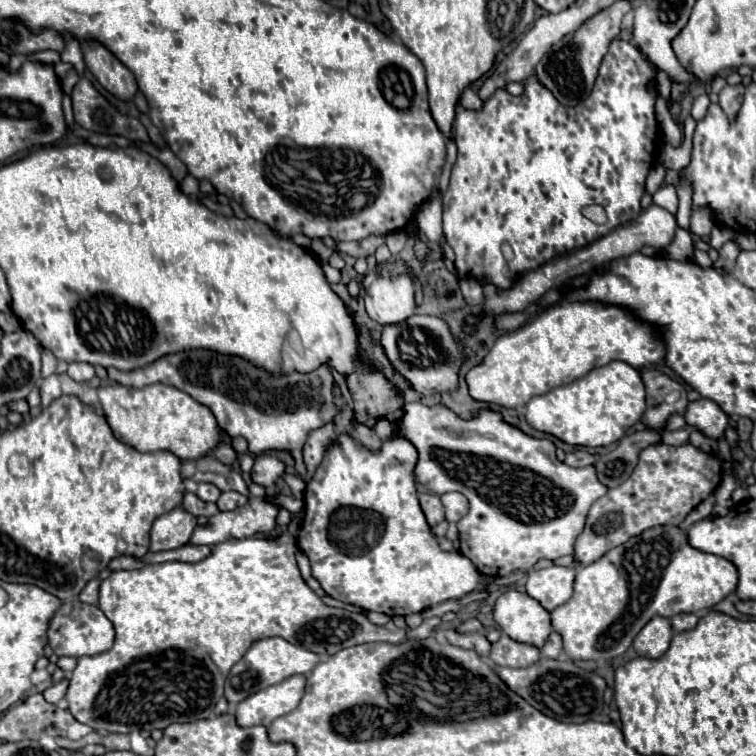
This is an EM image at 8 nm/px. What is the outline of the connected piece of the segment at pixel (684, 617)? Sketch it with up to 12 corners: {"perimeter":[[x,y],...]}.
{"perimeter":[[677,613],[669,621],[673,631],[697,625],[695,613]]}

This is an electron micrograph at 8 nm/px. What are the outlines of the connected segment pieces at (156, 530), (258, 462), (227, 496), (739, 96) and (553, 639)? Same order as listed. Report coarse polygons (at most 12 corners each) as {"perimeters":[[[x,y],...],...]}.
{"perimeters":[[[175,507],[151,529],[151,553],[189,543],[197,519]],[[273,455],[255,457],[251,481],[273,487],[285,465]],[[237,491],[221,493],[219,511],[231,511],[243,507],[247,497]],[[725,85],[719,105],[731,119],[743,103],[743,85]],[[551,633],[541,655],[547,659],[557,659],[563,649],[561,637]]]}

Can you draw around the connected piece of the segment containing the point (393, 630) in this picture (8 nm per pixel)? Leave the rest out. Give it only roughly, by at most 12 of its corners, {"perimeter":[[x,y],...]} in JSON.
{"perimeter":[[301,520],[199,563],[113,571],[109,651],[67,709],[99,733],[213,717],[279,635],[319,655],[407,641],[303,581]]}

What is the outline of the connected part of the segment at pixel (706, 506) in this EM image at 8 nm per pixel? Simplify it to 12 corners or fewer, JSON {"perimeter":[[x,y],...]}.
{"perimeter":[[715,495],[701,501],[679,529],[687,529],[691,523],[709,517],[715,505]]}

